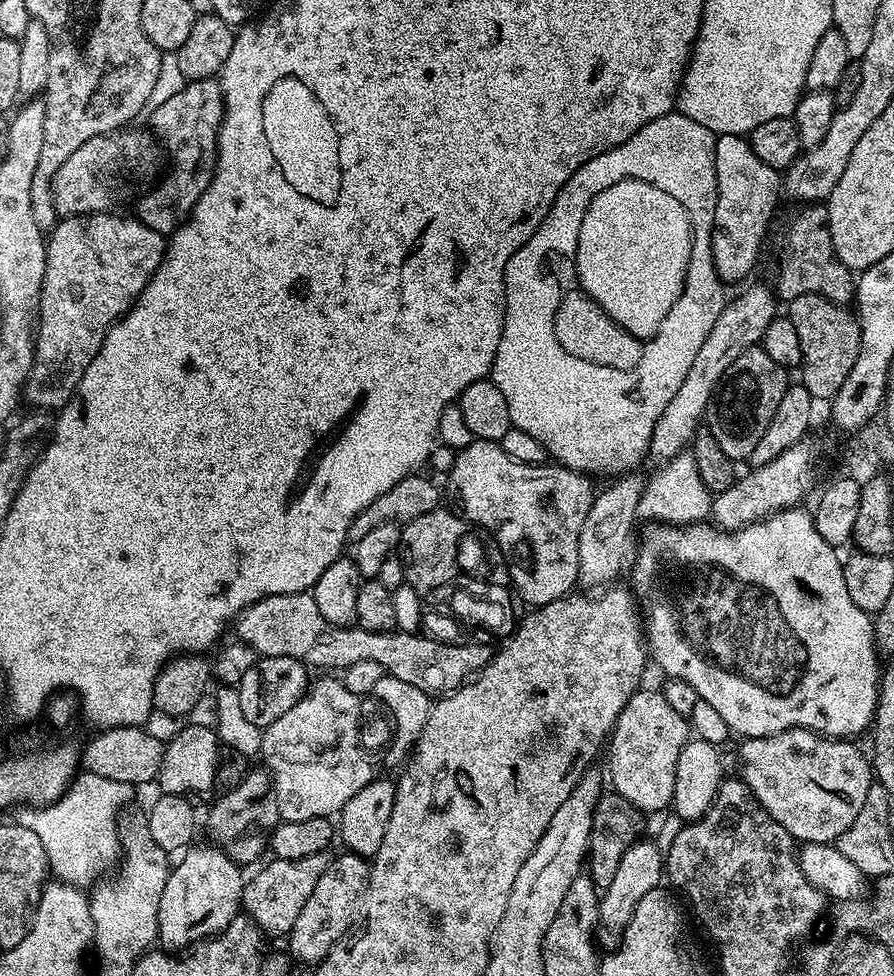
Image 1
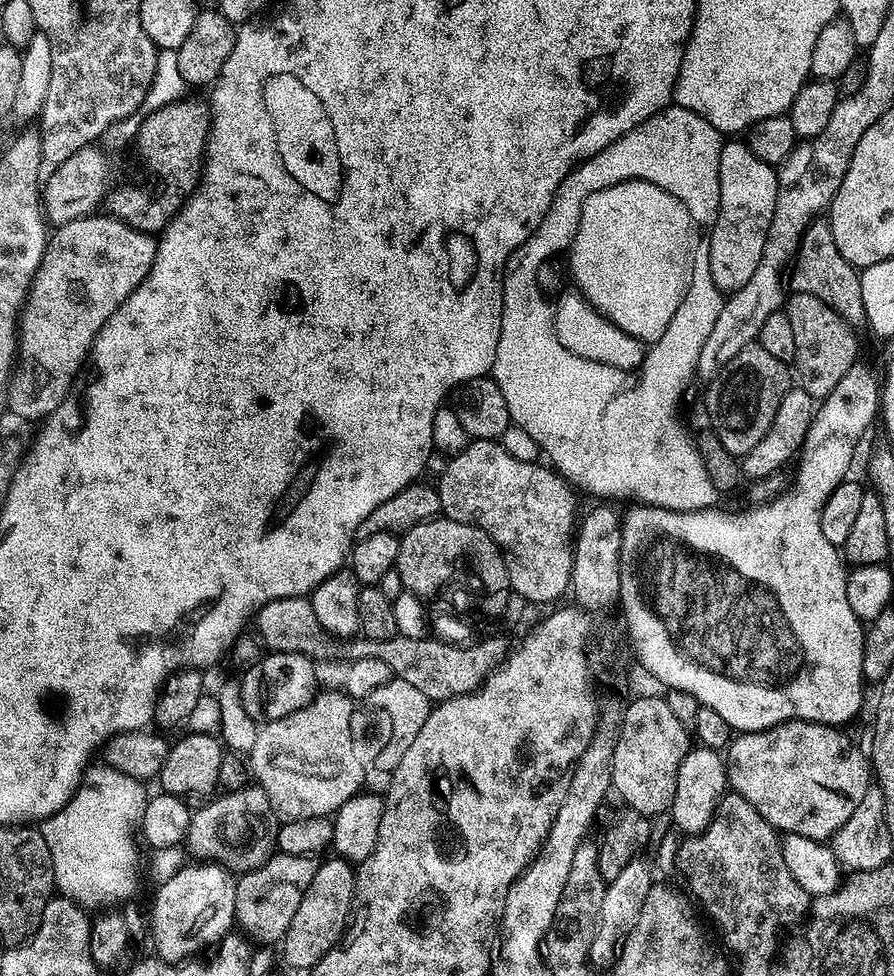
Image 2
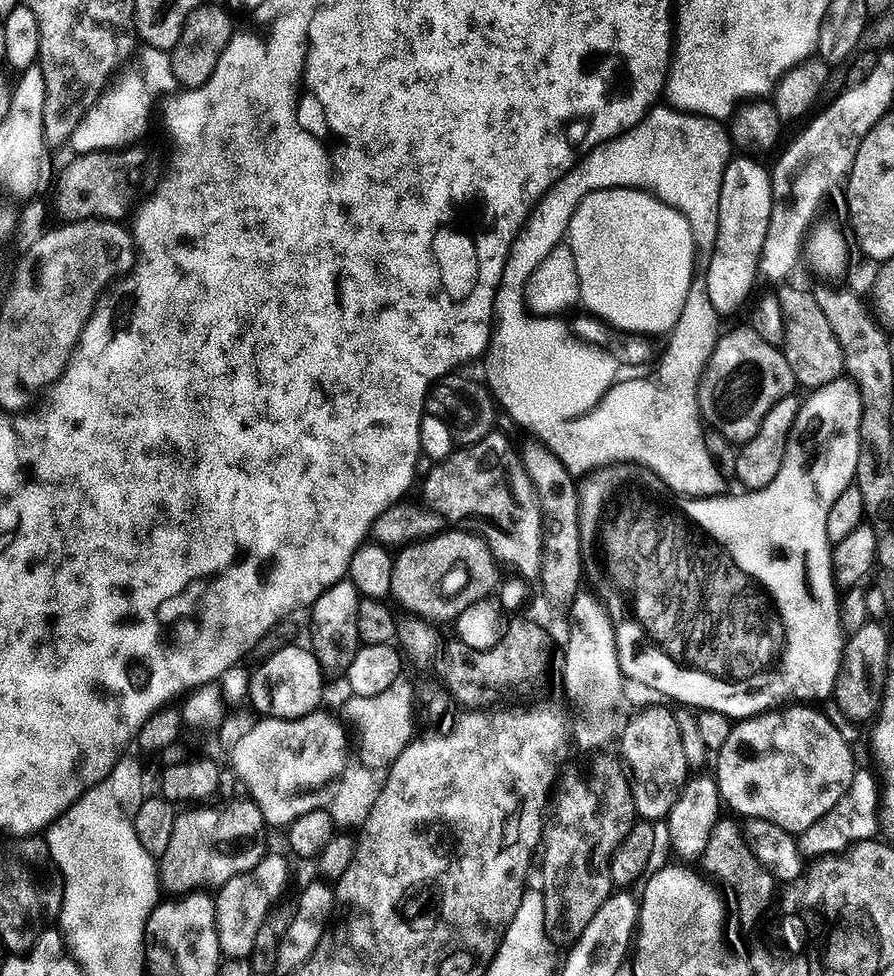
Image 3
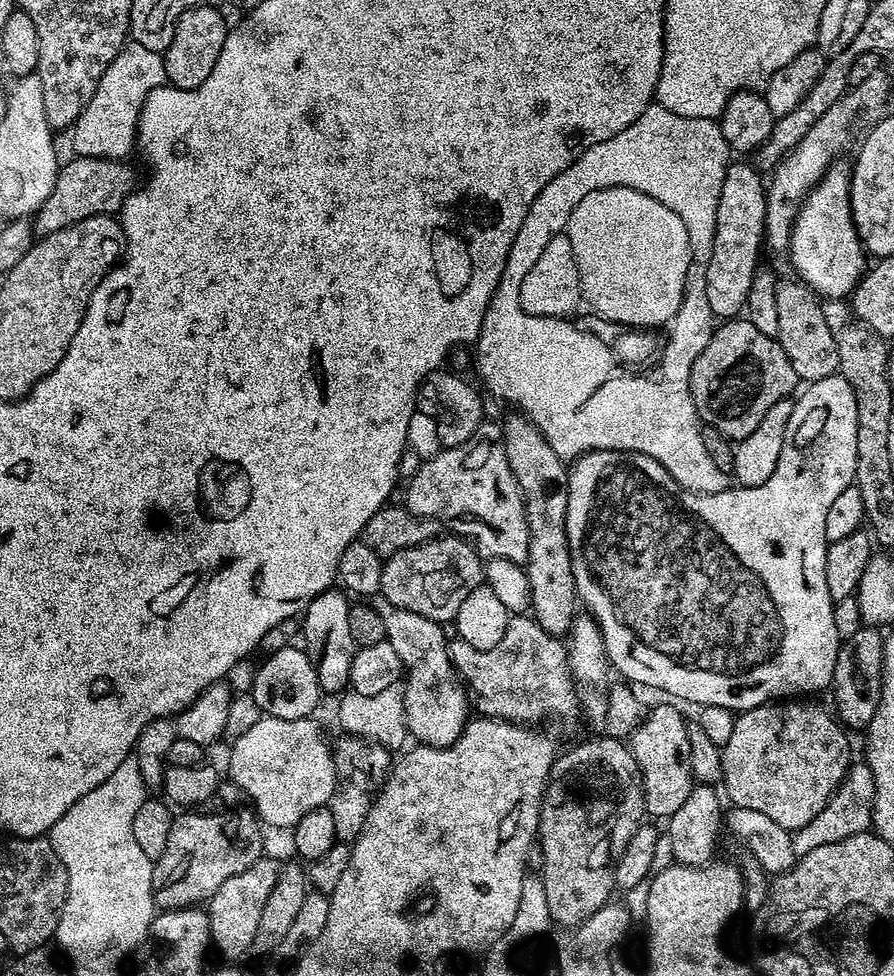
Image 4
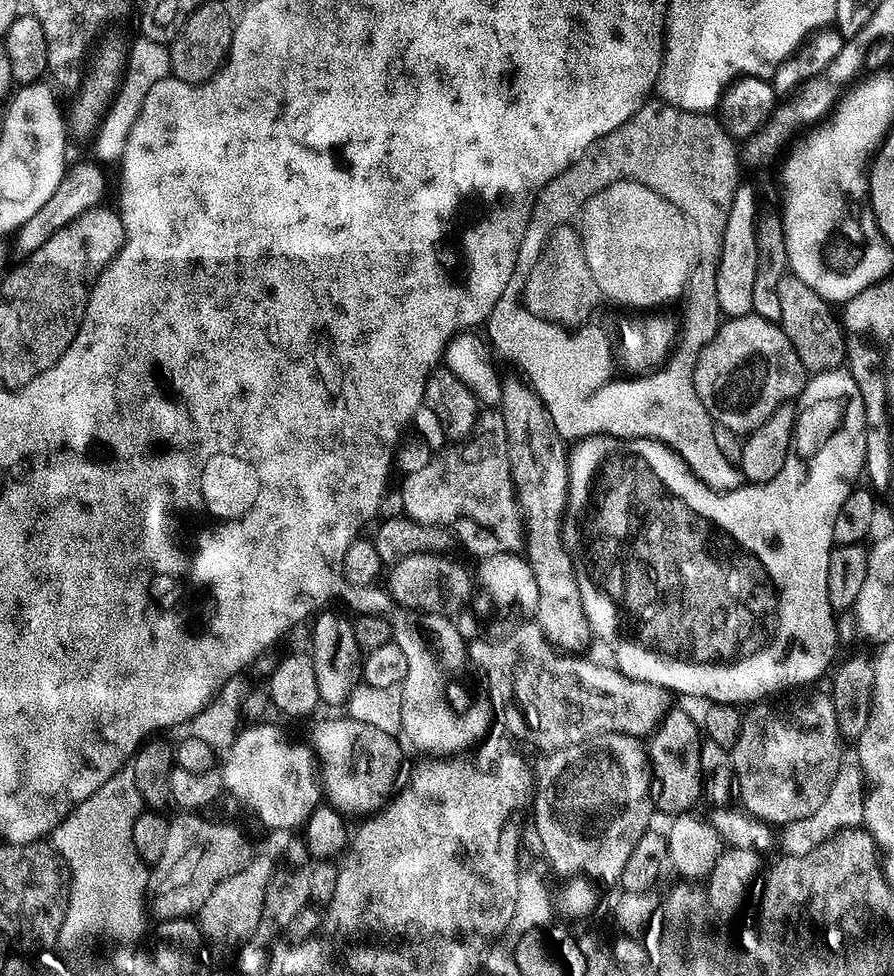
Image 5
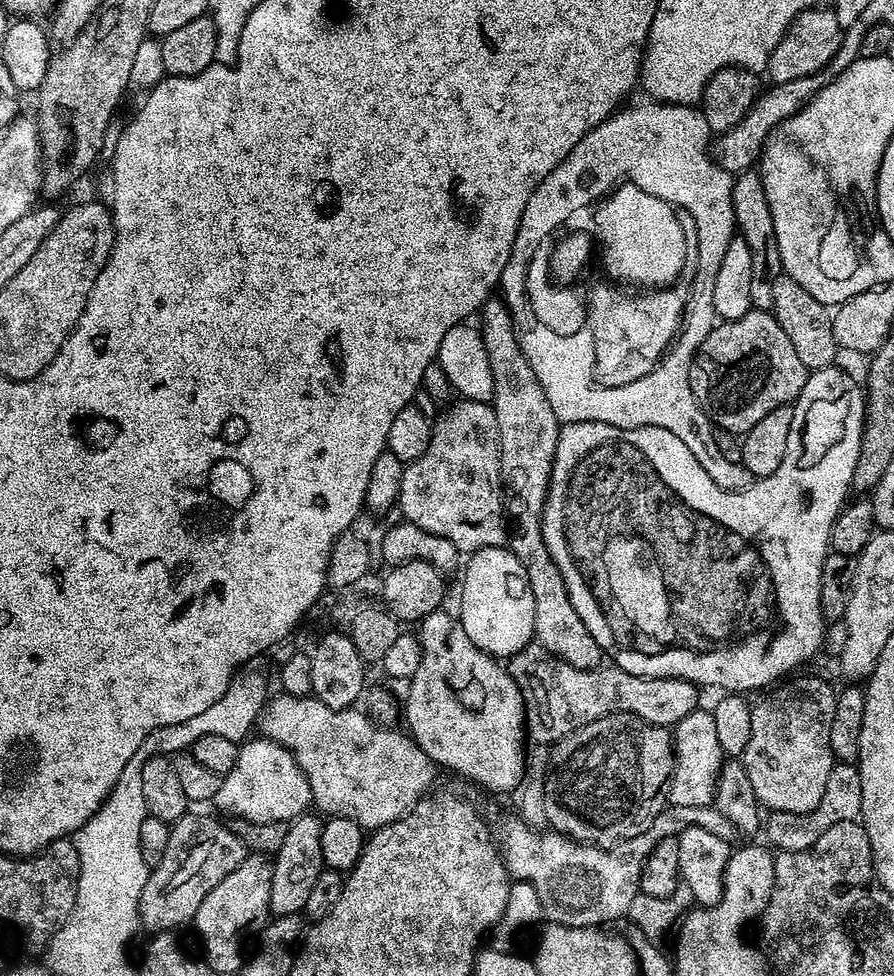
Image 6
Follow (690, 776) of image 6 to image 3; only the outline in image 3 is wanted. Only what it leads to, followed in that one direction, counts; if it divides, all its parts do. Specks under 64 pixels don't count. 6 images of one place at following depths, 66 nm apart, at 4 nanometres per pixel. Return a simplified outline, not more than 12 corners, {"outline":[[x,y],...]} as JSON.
{"outline":[[673,709],[629,715],[618,749],[637,817],[667,817],[690,765]]}

